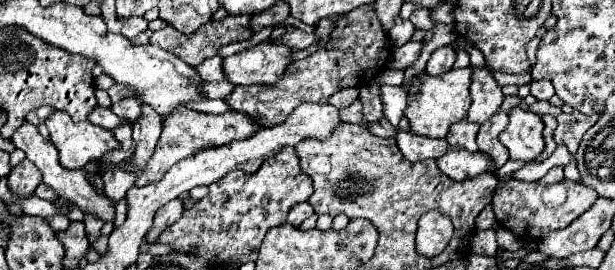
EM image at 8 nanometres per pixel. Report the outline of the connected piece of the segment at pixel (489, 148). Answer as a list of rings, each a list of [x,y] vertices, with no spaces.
[[[505,95],[499,113],[493,115],[487,123],[483,123],[481,129],[479,129],[479,133],[477,133],[477,145],[479,145],[479,149],[495,159],[495,163],[497,163],[495,167],[497,167],[497,169],[509,159],[507,149],[505,149],[503,143],[499,141],[499,133],[503,133],[505,127],[507,127],[509,111],[511,111],[513,107],[519,107],[521,103],[523,103],[523,99],[521,99],[519,95]]]

